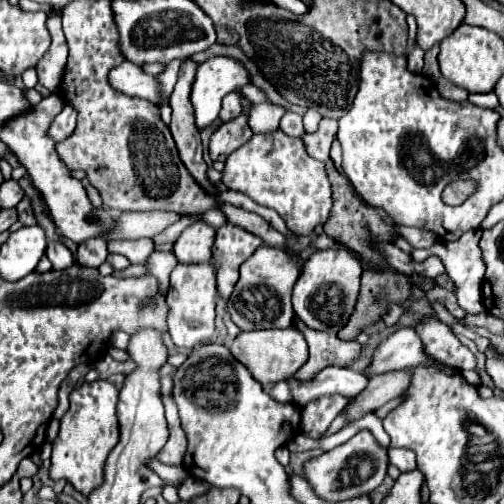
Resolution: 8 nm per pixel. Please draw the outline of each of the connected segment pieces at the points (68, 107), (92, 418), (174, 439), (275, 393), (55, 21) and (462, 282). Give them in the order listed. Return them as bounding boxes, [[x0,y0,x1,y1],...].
[[47,103,77,143],[51,379,119,495],[159,397,187,465],[270,381,293,403],[37,13,67,91],[411,229,485,313]]

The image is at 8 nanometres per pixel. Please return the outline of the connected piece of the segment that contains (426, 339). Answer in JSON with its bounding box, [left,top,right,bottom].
[415,315,477,371]

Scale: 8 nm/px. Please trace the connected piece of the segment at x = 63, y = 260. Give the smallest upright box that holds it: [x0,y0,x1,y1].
[45,241,73,269]

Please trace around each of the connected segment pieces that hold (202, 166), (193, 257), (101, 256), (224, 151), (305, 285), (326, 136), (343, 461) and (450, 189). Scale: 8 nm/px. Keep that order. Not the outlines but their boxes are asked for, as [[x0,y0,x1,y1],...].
[[171,59,215,193],[175,221,215,263],[77,239,108,267],[209,97,251,161],[293,249,363,333],[303,117,337,163],[303,429,387,501],[443,179,475,205]]

